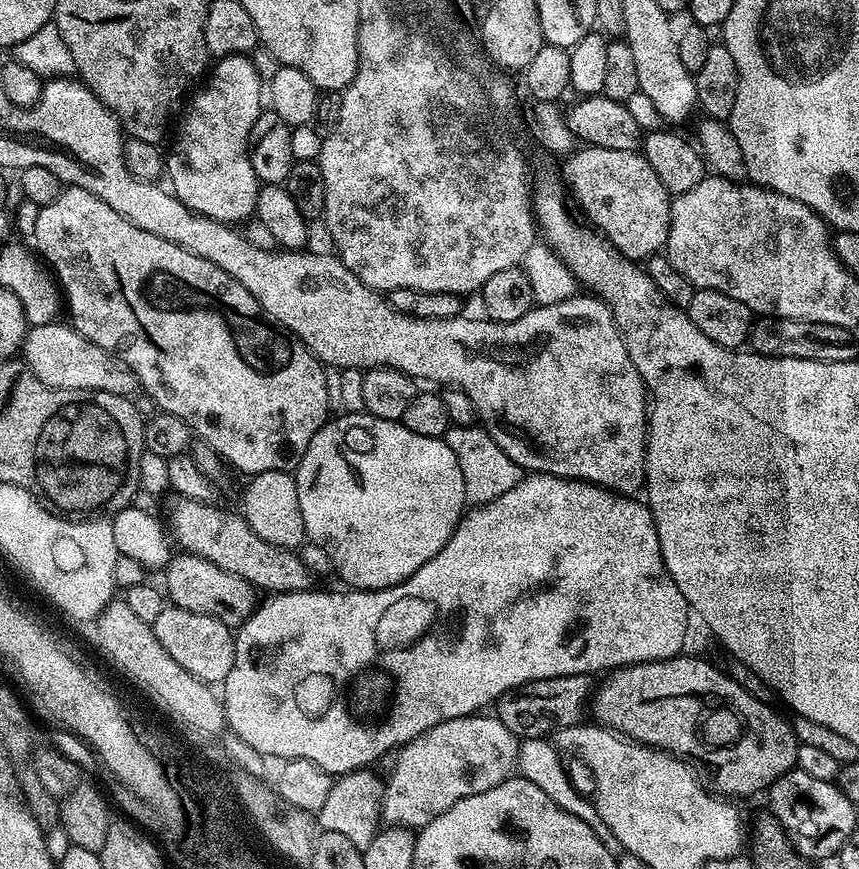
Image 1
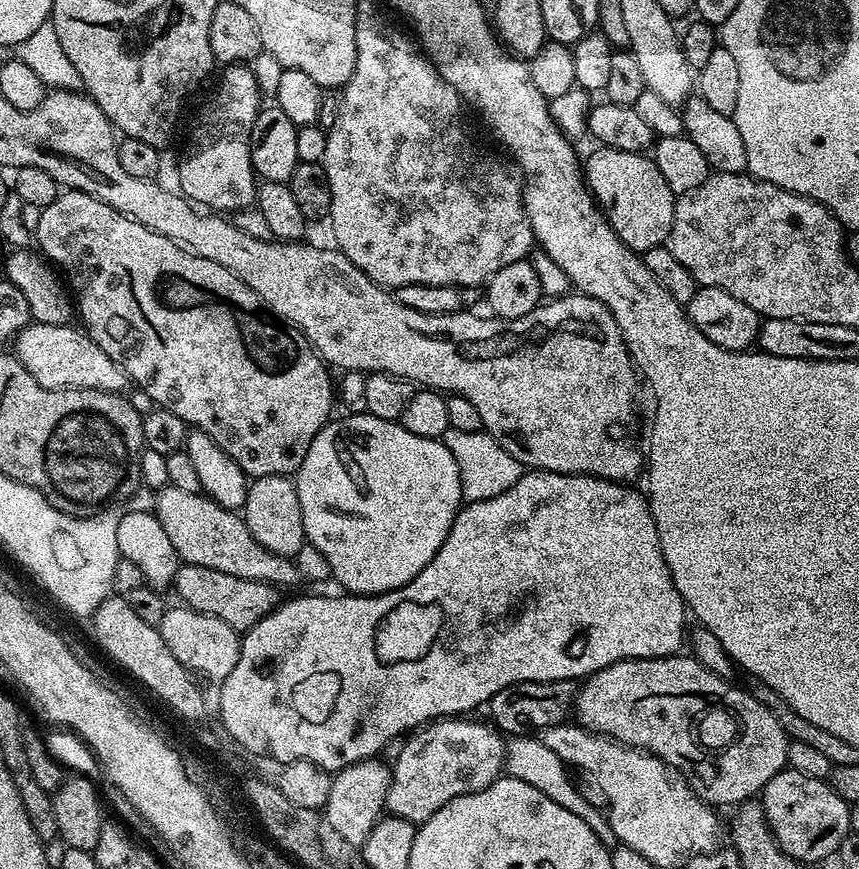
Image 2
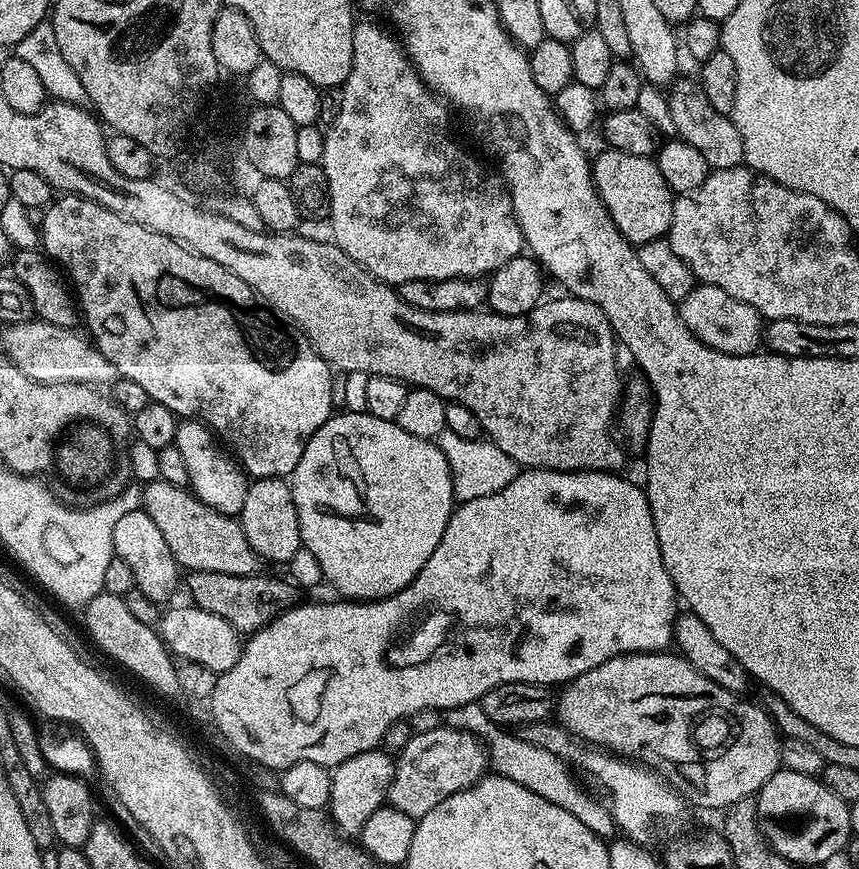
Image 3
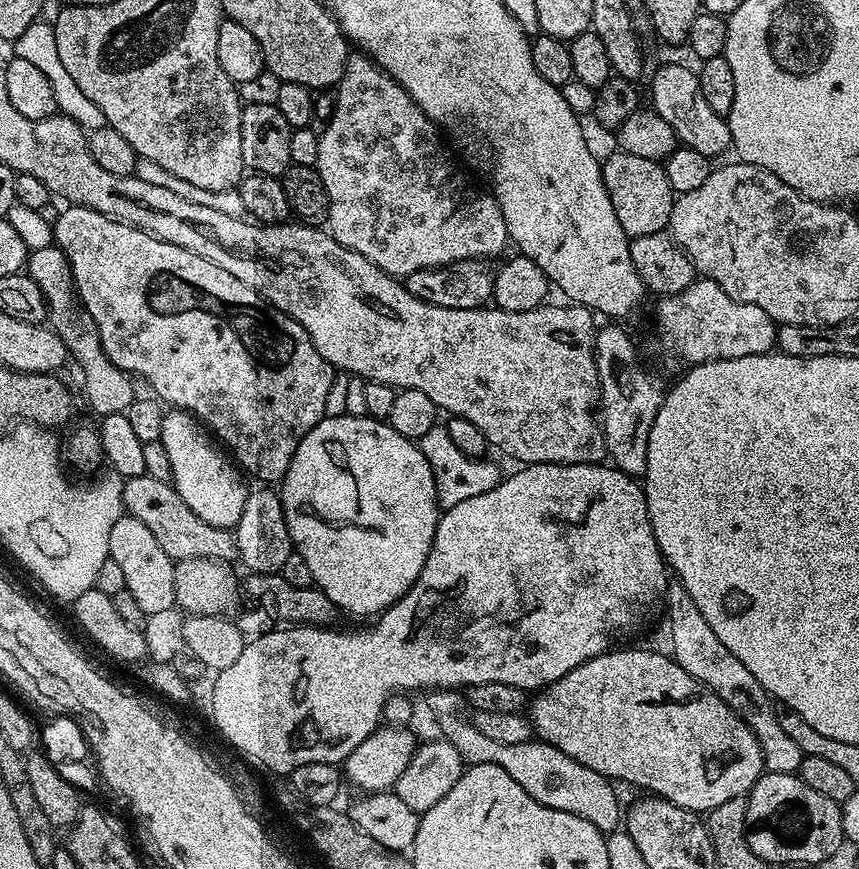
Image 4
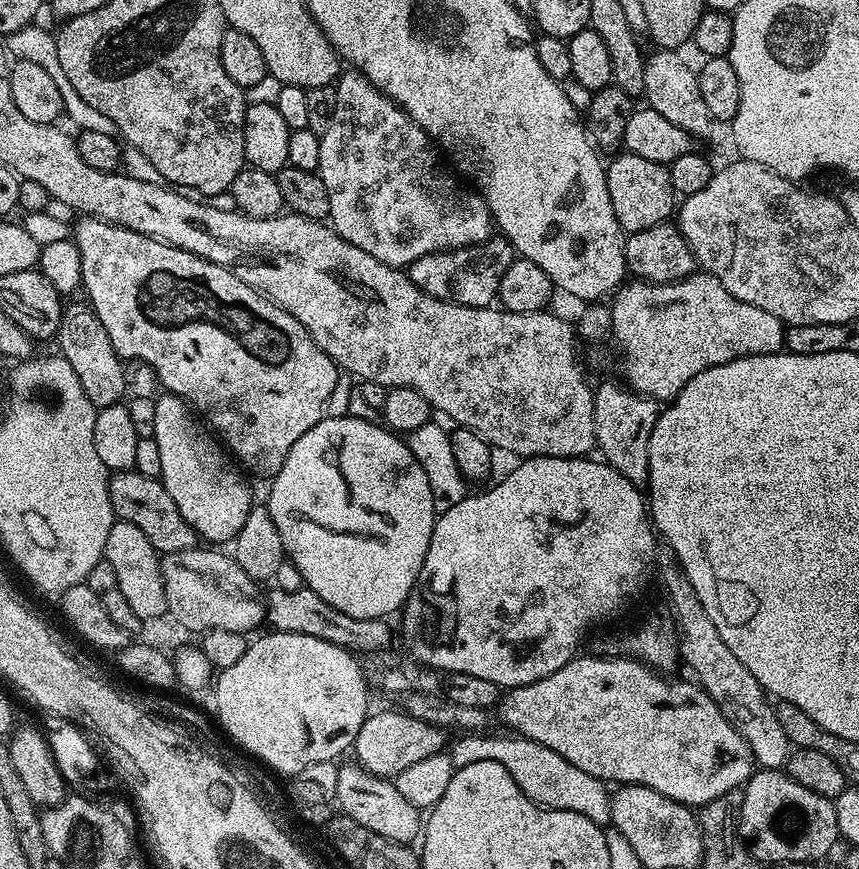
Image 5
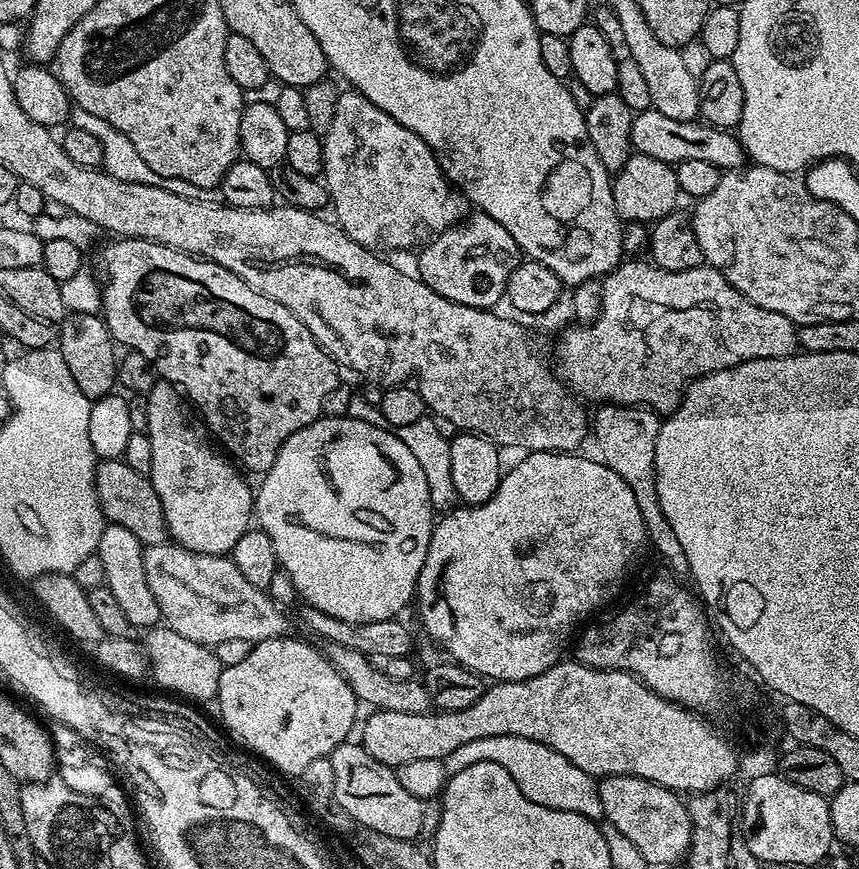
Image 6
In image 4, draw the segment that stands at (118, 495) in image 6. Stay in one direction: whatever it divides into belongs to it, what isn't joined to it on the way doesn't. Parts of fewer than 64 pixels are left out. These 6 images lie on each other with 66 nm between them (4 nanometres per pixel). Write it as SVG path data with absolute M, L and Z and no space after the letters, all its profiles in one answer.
M129 476L124 480L122 490L124 510L127 515L138 518L138 522L145 524L150 529L150 534L158 538L158 546L166 550L166 554L173 562L186 558L206 558L207 560L226 560L229 562L237 559L236 538L227 528L212 526L204 522L182 502L178 490L169 482L158 482L158 478L149 476Z

